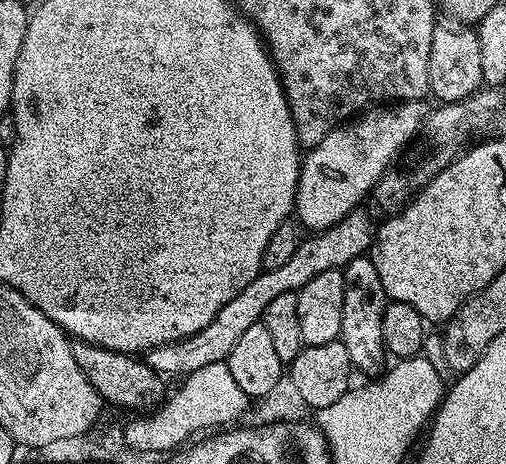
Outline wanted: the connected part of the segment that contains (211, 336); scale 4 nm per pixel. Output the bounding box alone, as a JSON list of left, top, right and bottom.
[145,211,376,379]

